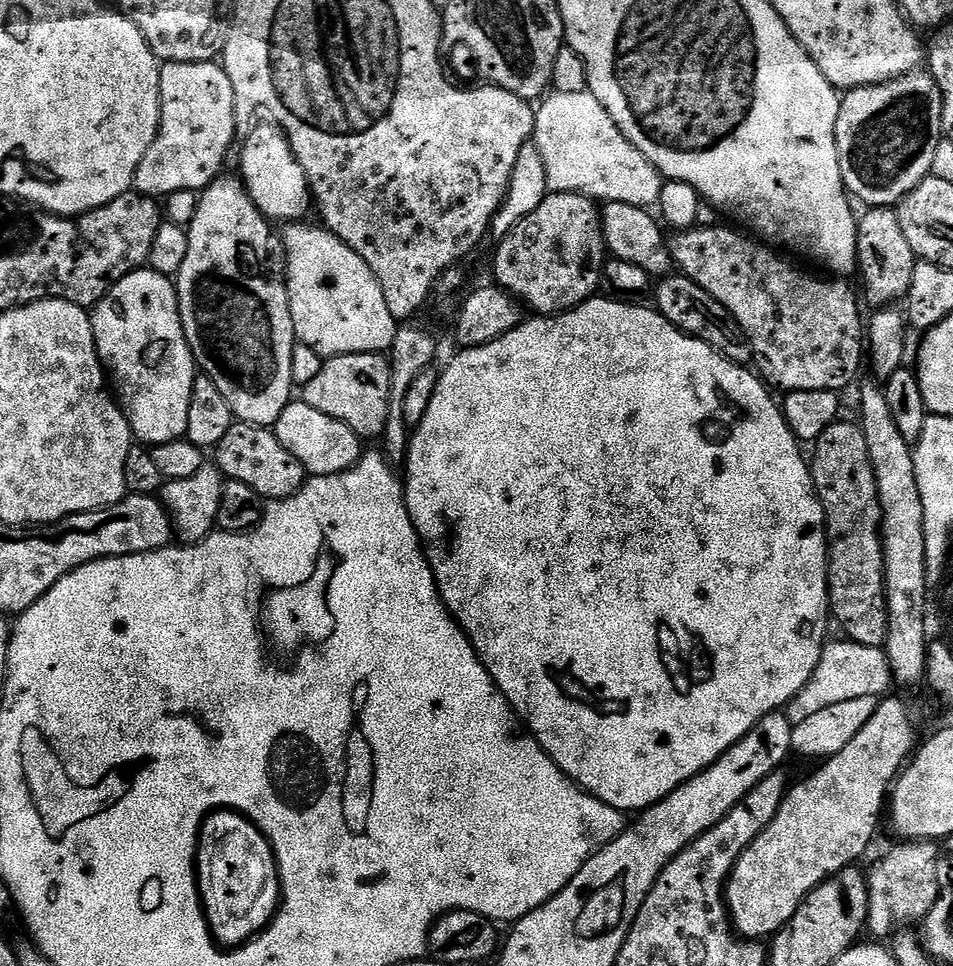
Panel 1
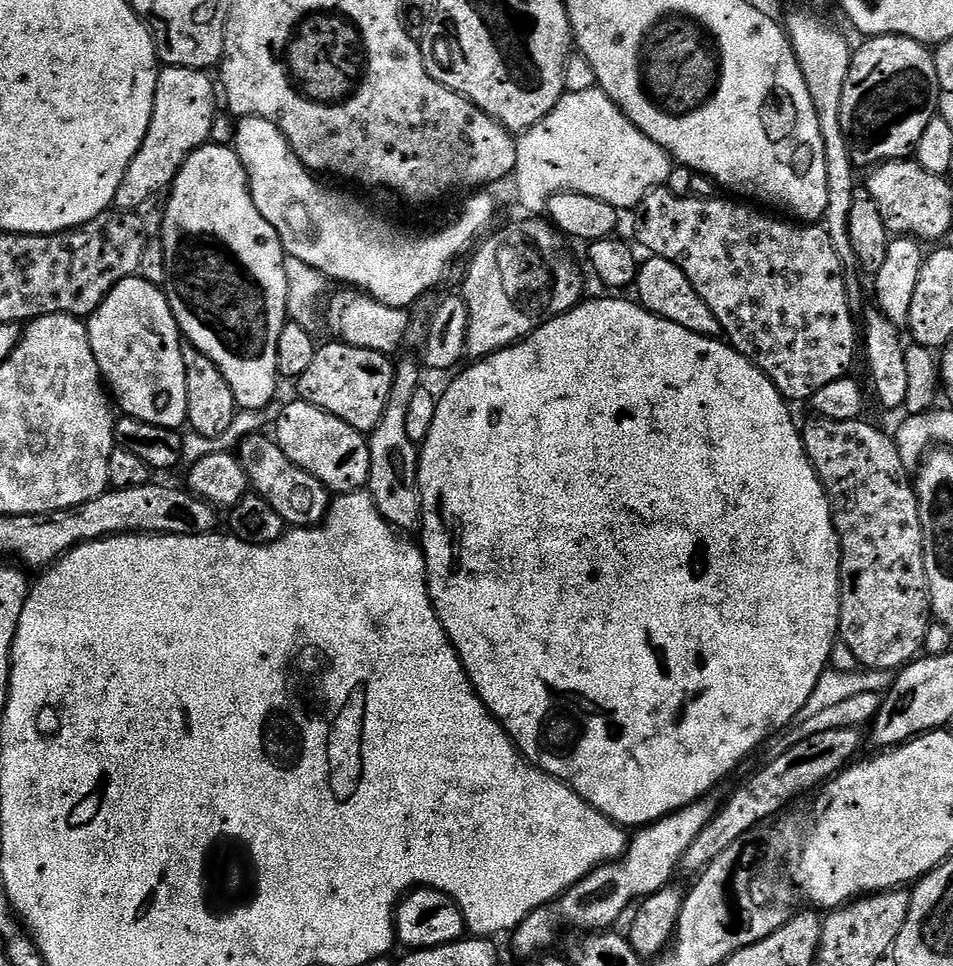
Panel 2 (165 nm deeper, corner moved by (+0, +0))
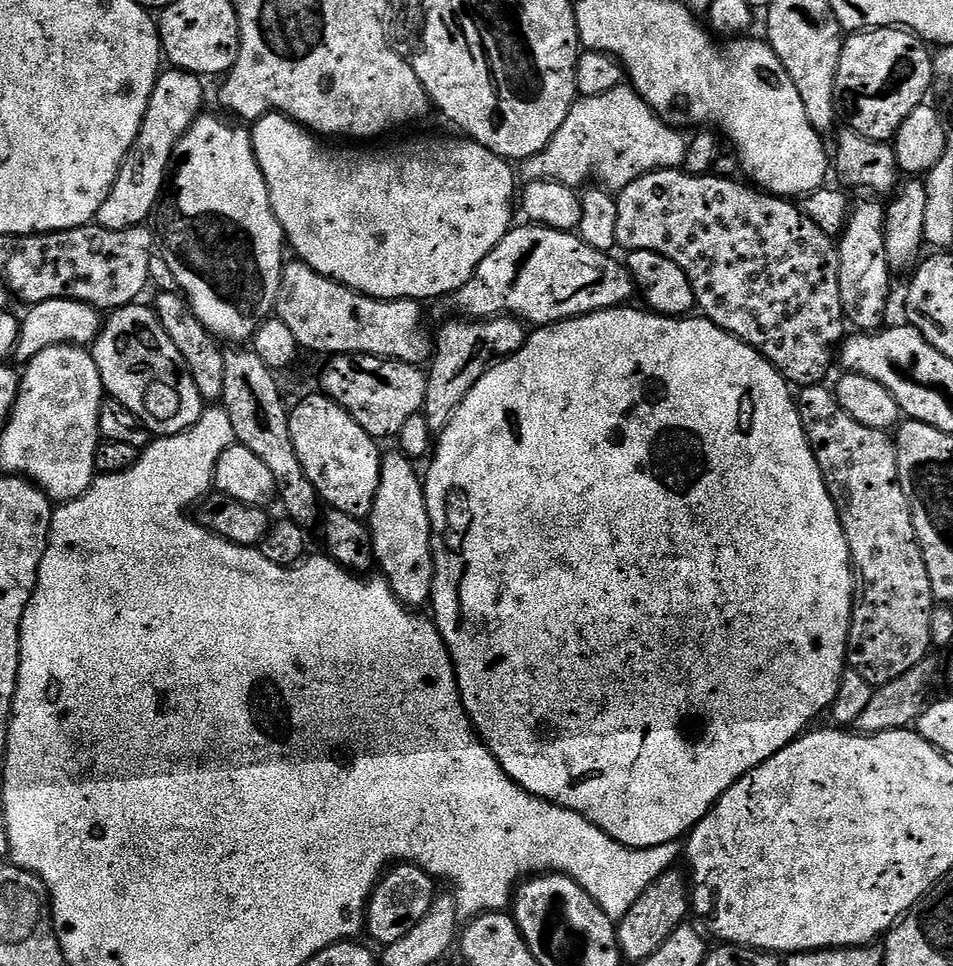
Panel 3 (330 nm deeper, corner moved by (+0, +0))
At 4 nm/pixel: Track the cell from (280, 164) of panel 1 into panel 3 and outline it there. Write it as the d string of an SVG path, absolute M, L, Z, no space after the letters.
M269 114L263 116L258 121L255 121L251 125L250 135L252 137L252 151L256 154L256 161L258 166L262 170L262 174L266 178L266 186L268 187L268 193L270 194L270 202L272 203L272 209L274 214L278 218L278 222L282 226L287 243L297 252L299 259L303 263L310 265L315 272L328 276L331 280L336 280L339 284L345 284L348 288L353 288L356 292L363 292L366 296L372 296L375 300L418 300L421 302L427 302L431 296L448 296L451 297L462 286L466 286L466 282L470 282L470 278L475 276L478 266L486 258L486 254L490 254L490 250L494 250L494 246L498 246L498 242L502 242L502 238L513 227L514 221L512 221L512 204L514 208L514 201L518 196L518 184L516 188L516 180L518 181L517 173L514 171L513 165L502 159L498 154L494 154L486 146L477 144L475 140L467 138L459 138L460 140L428 140L425 144L408 144L405 148L396 148L393 152L355 152L355 147L344 146L348 148L327 148L327 143L321 142L313 133L309 132L307 128L296 123L294 120L288 119L287 116L281 116L279 114Z

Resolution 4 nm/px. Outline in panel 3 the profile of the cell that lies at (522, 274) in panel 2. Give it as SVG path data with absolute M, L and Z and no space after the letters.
M505 314L491 318L459 319L450 321L441 330L440 336L438 332L434 340L434 355L426 372L428 385L422 412L428 417L433 430L446 427L462 398L474 390L474 382L478 382L478 378L482 378L494 362L513 356L526 339L525 325L514 316Z

